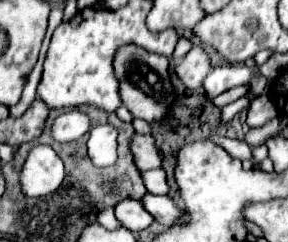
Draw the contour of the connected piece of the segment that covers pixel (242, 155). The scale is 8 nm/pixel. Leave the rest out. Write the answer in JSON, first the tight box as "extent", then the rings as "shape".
{"extent":[209,136,260,170],"shape":[[[211,136],[209,140],[223,147],[234,158],[238,158],[242,161],[250,160],[253,165],[253,168],[260,170],[259,163],[253,158],[252,149],[245,141],[238,139],[229,139],[219,136]]]}

